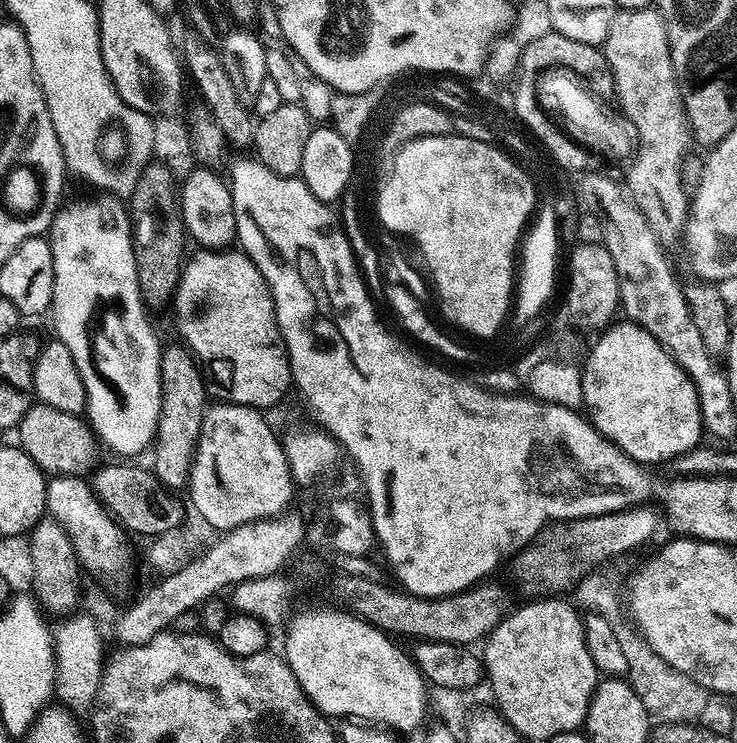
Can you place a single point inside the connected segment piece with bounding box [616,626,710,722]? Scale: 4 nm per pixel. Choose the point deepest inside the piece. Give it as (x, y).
(673, 696)

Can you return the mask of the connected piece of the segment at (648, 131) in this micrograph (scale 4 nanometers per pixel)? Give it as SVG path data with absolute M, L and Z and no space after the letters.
M655 7L617 11L602 51L611 83L616 84L619 111L628 116L638 130L638 144L627 165L627 195L646 222L650 222L650 230L654 230L661 244L671 246L683 237L684 223L688 220L690 196L682 186L680 163L686 154L684 147L690 144L690 133L670 62L666 26L659 11Z

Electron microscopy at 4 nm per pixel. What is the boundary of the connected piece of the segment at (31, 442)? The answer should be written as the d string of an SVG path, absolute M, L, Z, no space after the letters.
M33 403L32 409L20 420L19 432L19 447L23 448L24 453L49 477L87 477L97 467L96 459L99 458L100 452L102 453L98 437L92 431L91 423L83 415L54 410L54 406L49 404Z

